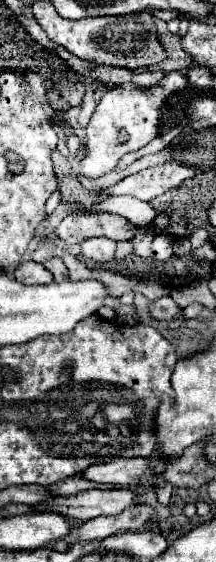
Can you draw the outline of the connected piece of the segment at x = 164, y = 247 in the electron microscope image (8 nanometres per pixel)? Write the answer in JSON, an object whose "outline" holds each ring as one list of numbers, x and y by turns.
{"outline":[[160,233,156,238,154,238,154,242,152,242,152,258,156,258,156,260,170,260,173,253,174,240,172,236,166,233]]}

